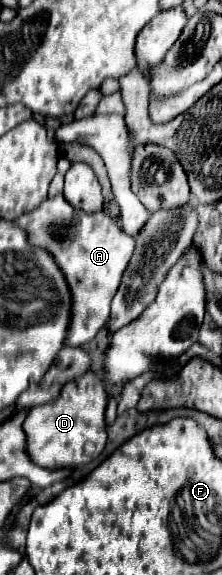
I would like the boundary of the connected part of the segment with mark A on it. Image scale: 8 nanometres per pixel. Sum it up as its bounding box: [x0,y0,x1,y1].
[17,194,133,346]

